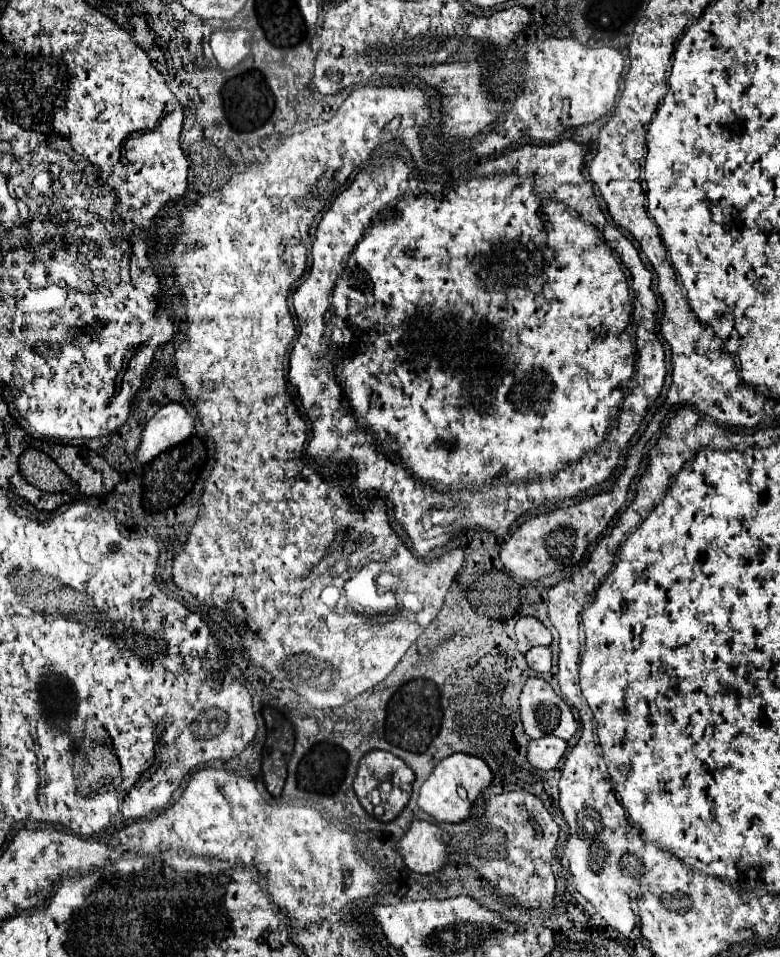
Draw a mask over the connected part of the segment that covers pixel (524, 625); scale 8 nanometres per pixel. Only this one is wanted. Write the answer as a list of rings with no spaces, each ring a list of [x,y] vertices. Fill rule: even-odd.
[[[524,616],[516,622],[516,640],[518,640],[518,650],[526,654],[532,646],[550,646],[552,634],[534,616]]]

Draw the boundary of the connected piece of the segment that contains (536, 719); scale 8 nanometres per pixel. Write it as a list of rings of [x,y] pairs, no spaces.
[[[542,678],[526,680],[520,694],[520,718],[532,740],[544,736],[570,740],[578,730],[572,708]]]

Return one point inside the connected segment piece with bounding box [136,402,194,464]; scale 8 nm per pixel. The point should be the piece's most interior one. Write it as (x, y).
(171, 424)

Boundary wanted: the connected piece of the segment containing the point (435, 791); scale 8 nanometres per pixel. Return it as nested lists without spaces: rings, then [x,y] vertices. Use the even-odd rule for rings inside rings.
[[[452,754],[438,762],[434,772],[428,776],[428,780],[420,788],[418,806],[426,814],[430,814],[438,822],[464,822],[472,816],[472,804],[478,800],[478,796],[490,786],[492,772],[488,764],[482,758],[470,756],[470,754]],[[458,786],[462,786],[468,794],[466,800],[458,796]]]

